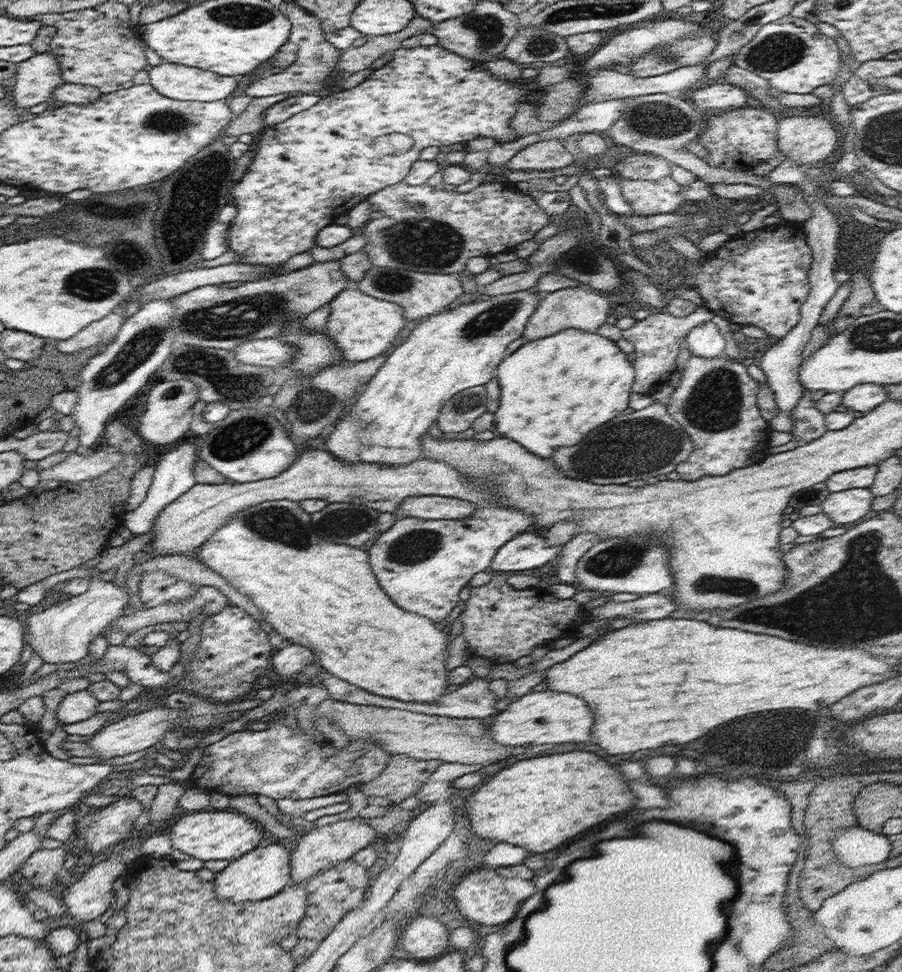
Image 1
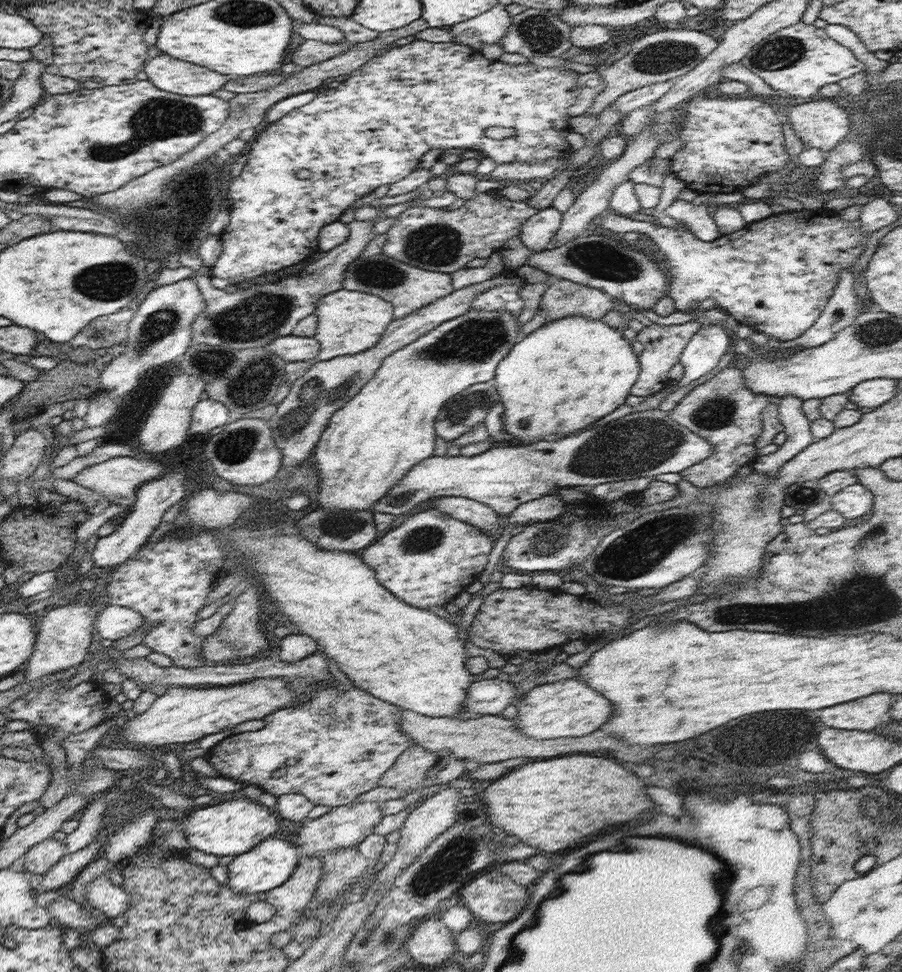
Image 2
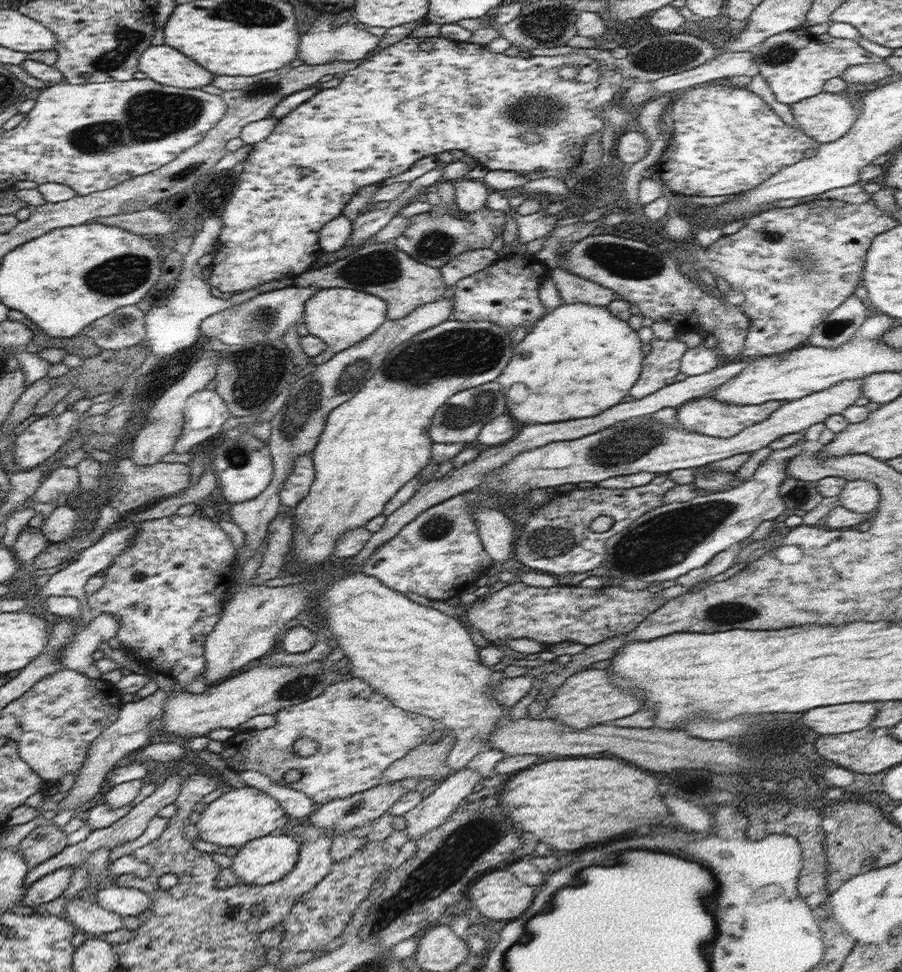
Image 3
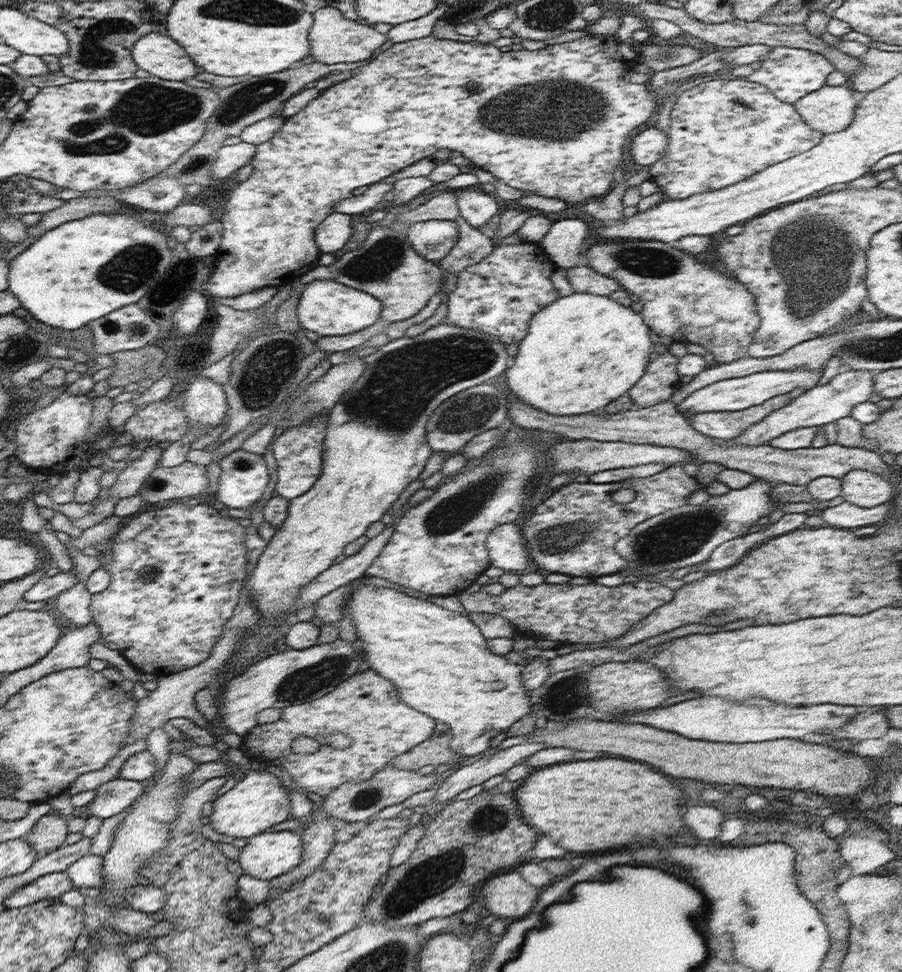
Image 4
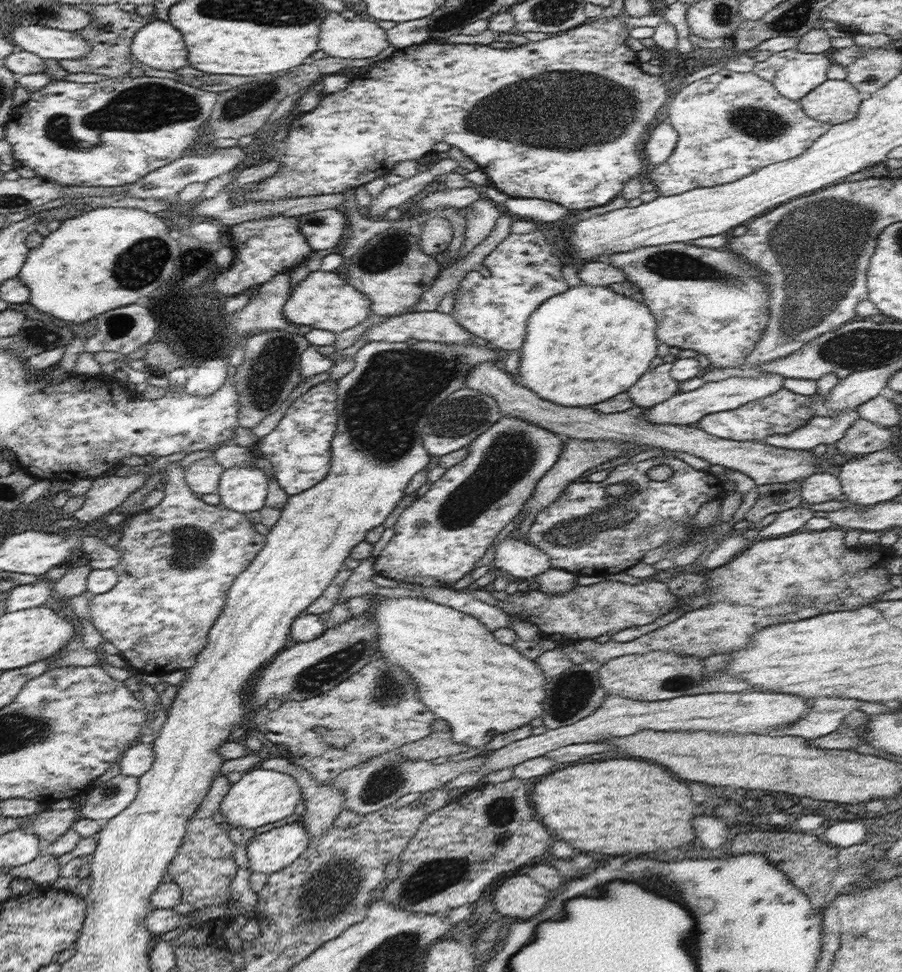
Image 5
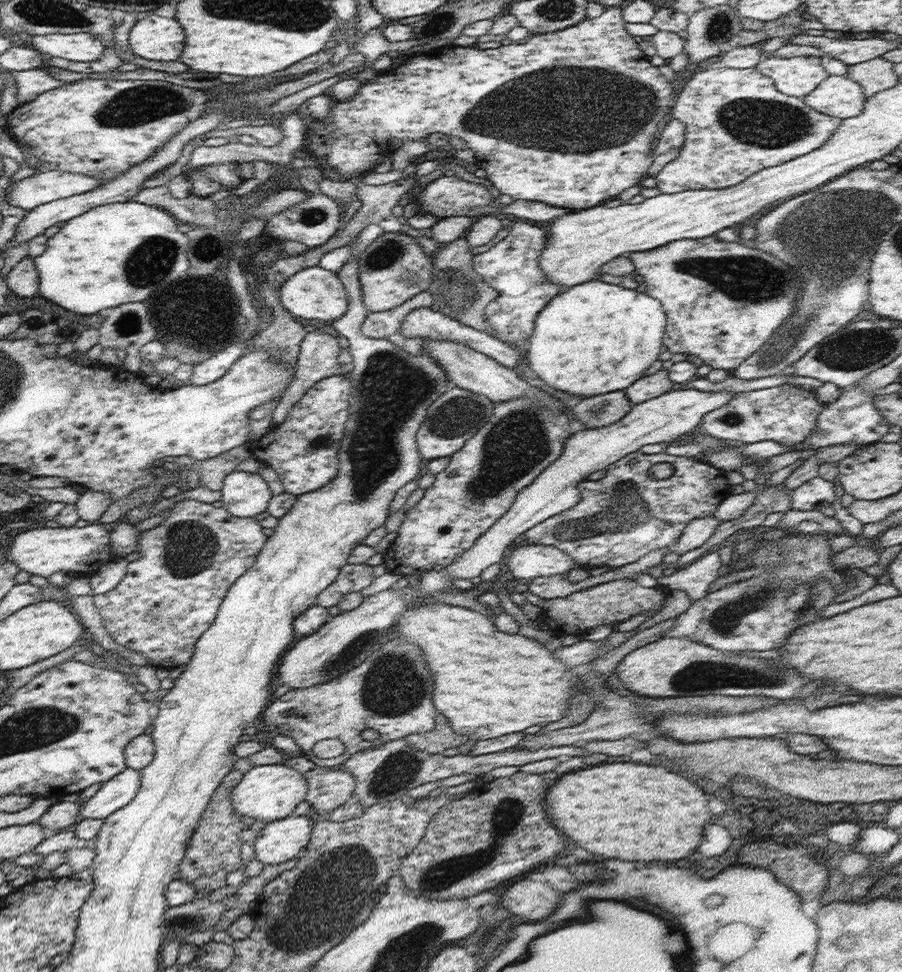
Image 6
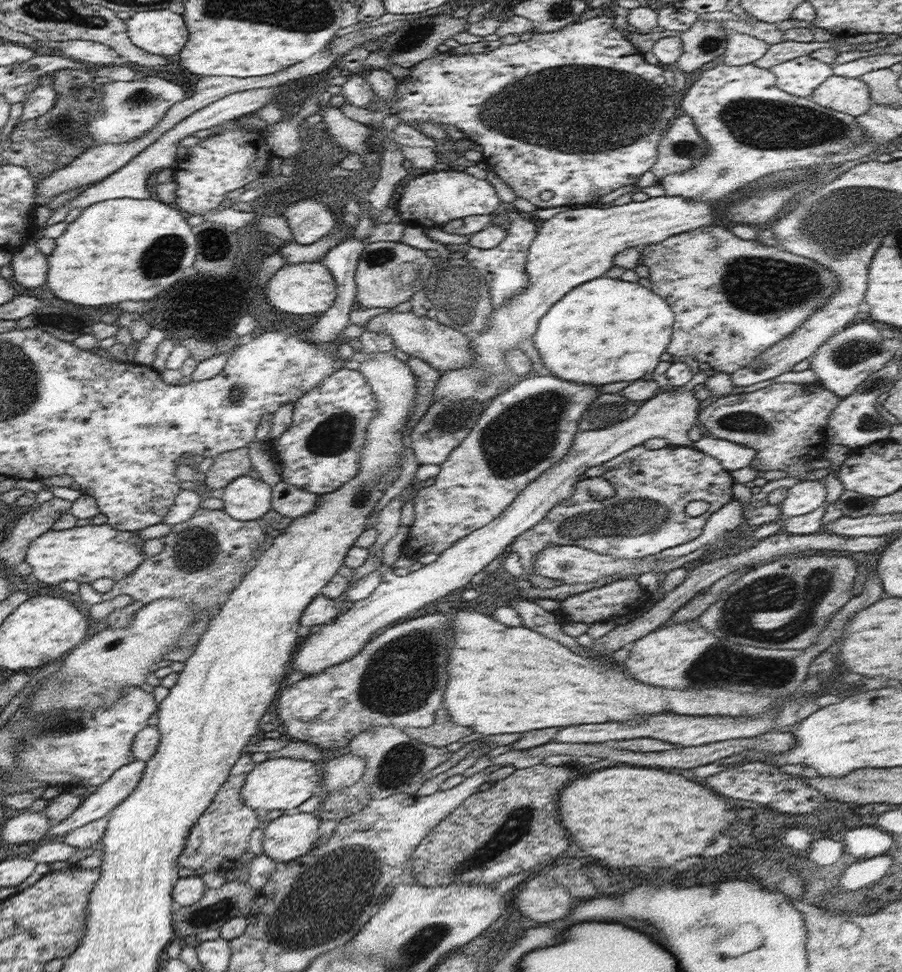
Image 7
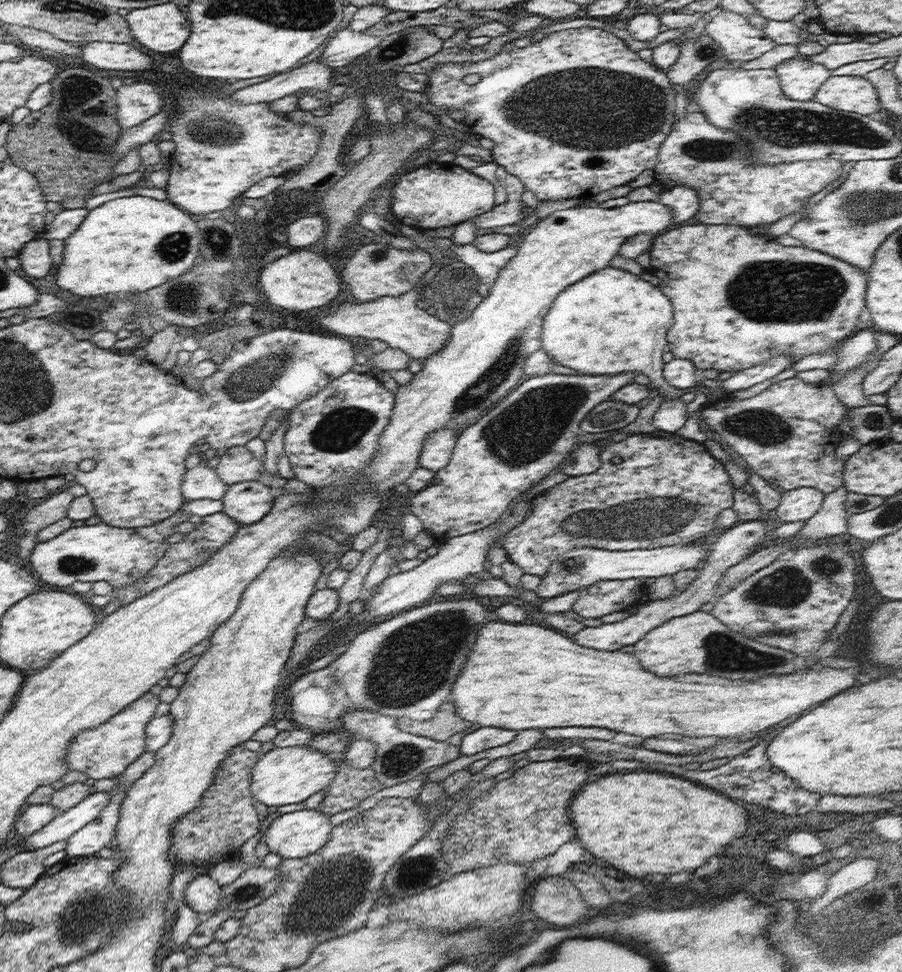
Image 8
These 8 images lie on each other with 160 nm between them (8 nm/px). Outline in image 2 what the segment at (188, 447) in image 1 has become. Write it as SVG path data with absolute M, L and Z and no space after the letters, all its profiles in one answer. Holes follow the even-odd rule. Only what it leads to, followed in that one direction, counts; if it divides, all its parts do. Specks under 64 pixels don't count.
M185 466L169 469L162 478L152 480L138 488L135 503L130 511L125 513L116 522L115 531L107 536L99 537L96 542L94 552L92 552L92 561L96 567L116 566L123 564L126 560L134 557L140 551L140 548L148 541L148 537L158 528L162 522L164 512L180 502L187 493L186 470Z

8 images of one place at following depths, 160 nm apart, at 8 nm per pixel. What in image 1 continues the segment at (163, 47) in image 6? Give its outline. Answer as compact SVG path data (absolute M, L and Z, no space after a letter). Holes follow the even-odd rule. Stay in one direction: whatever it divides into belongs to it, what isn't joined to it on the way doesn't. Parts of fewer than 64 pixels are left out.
M164 61L153 67L150 84L164 96L180 101L212 102L236 90L238 78Z

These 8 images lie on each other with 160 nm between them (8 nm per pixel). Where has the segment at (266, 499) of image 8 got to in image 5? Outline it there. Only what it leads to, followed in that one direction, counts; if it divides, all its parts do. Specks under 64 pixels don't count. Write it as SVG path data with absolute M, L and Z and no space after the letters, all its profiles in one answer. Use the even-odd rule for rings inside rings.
M235 465L224 469L217 493L221 504L230 510L244 513L260 510L268 493L268 478L253 465Z

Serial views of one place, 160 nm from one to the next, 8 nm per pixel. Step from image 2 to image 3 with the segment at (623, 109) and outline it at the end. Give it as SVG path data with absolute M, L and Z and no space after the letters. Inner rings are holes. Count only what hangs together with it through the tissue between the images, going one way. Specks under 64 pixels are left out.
M752 51L722 52L697 68L666 77L660 76L656 81L652 81L652 85L658 96L661 96L675 90L694 88L708 81L736 76L753 78L758 74L759 69L754 62Z

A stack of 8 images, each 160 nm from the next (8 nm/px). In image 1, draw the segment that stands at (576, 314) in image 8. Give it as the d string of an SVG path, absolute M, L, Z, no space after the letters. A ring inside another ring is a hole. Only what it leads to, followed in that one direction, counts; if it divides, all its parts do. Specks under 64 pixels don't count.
M565 328L556 334L524 343L512 354L508 353L495 370L495 375L499 380L501 388L498 411L494 413L495 427L503 437L514 440L518 442L518 444L522 444L528 452L532 452L532 454L536 454L536 456L540 456L540 458L550 458L550 456L554 454L554 450L560 448L560 446L574 446L574 444L578 444L590 430L594 430L594 428L601 426L604 422L616 418L616 416L620 415L623 411L629 411L628 398L630 398L632 393L631 388L635 379L635 370L633 363L628 361L626 355L627 354L616 345L616 341L602 336L598 331L584 332L577 328Z

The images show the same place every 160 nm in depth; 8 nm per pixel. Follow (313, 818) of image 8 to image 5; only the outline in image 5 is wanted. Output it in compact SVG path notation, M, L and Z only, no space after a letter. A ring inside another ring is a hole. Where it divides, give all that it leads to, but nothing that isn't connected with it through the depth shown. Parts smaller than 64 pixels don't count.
M297 820L253 836L247 846L249 870L270 875L286 868L306 850L309 839L310 834L307 832L306 827L303 824L300 825Z

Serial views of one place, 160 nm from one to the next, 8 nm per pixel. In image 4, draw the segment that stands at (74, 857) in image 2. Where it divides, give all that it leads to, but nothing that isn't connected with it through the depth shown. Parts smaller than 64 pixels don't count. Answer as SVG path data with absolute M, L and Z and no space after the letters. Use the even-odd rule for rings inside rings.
M66 871L48 873L10 893L4 906L7 909L23 908L46 898L58 899L72 888L74 886Z

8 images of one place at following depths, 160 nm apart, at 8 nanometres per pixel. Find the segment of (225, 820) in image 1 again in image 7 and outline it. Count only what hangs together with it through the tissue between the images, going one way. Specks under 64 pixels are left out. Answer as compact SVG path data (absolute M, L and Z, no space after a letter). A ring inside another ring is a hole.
M269 757L265 761L258 763L248 773L245 783L241 788L241 799L246 806L259 811L286 810L296 809L302 802L306 802L314 794L316 786L321 784L320 763L302 759L288 757Z

